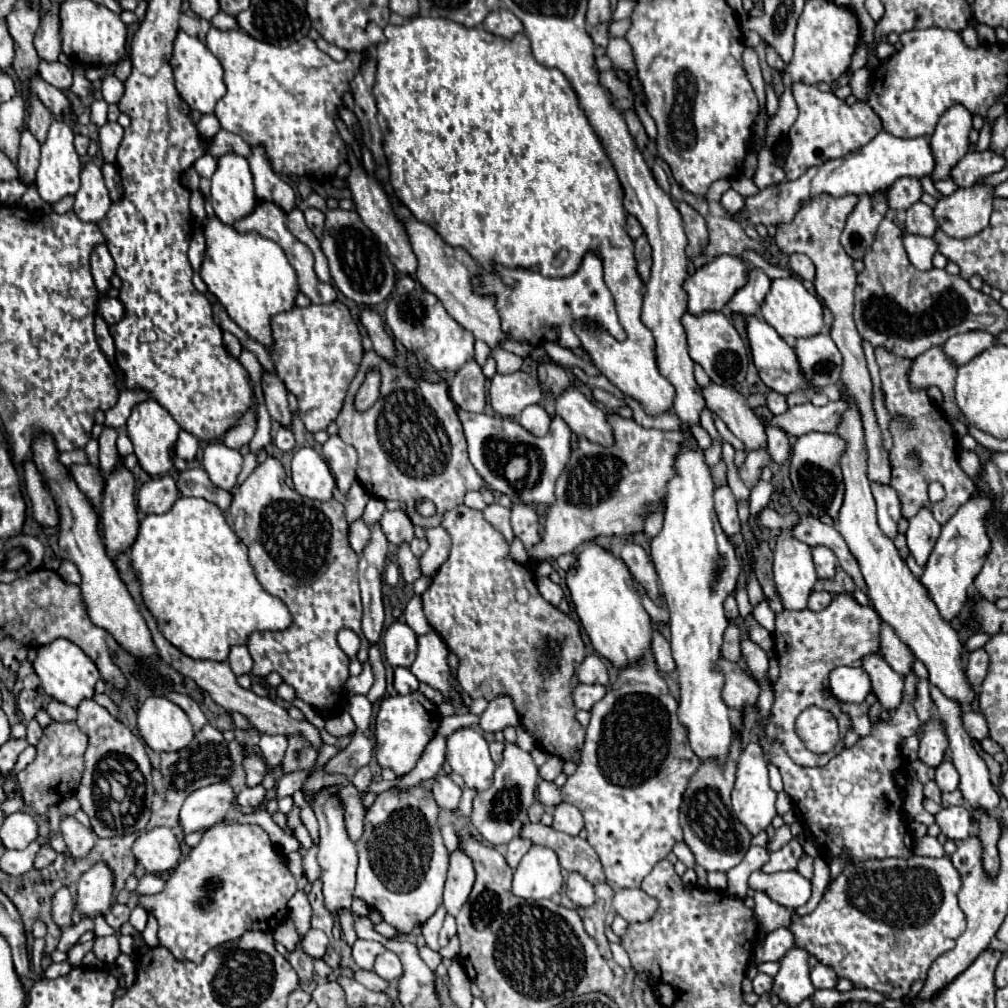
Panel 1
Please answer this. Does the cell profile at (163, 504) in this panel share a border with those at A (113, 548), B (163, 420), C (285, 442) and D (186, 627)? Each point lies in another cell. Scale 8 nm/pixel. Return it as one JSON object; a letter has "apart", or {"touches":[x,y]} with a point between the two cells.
{"A":{"touches":[137,505]},"B":{"touches":[163,474]},"C":"apart","D":{"touches":[163,512]}}

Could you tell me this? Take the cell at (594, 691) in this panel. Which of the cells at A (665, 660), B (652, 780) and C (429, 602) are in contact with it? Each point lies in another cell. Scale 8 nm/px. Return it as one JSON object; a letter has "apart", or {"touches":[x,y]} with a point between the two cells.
{"A":"apart","B":{"touches":[600,699]},"C":{"touches":[573,698]}}

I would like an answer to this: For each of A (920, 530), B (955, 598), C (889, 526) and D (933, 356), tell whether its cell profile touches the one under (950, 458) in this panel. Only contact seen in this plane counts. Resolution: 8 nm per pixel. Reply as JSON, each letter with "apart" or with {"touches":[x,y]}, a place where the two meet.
{"A":{"touches":[930,510]},"B":{"touches":[957,510]},"C":{"touches":[898,498]},"D":{"touches":[908,380]}}

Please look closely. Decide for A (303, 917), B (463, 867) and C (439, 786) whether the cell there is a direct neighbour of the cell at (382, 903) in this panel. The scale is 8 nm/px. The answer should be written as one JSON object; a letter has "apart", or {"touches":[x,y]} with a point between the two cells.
{"A":"apart","B":{"touches":[445,879]},"C":{"touches":[435,802]}}

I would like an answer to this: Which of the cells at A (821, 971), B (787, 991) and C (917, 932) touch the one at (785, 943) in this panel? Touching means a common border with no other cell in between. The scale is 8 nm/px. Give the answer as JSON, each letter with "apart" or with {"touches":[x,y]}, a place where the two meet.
{"A":"apart","B":{"touches":[786,952]},"C":{"touches":[793,936]}}

